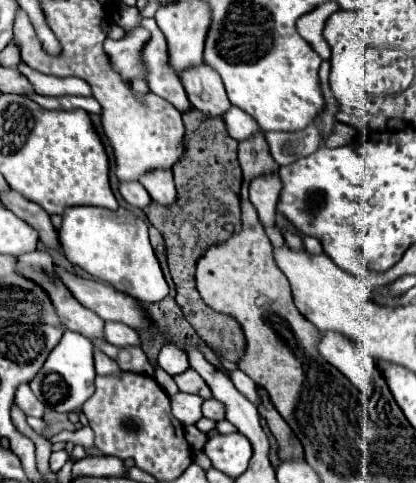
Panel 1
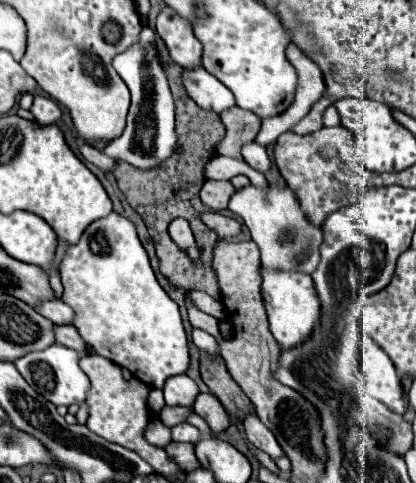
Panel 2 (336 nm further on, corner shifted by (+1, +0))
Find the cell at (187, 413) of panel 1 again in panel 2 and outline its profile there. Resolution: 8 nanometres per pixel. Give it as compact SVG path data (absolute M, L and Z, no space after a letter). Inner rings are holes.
M183 422L183 424L177 424L177 426L171 428L171 440L173 442L191 442L191 444L195 444L195 442L201 440L201 432L195 426Z

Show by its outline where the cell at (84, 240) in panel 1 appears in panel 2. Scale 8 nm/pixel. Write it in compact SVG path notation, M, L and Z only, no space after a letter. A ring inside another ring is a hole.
M111 212L109 216L91 222L89 228L83 232L79 244L65 250L65 256L59 264L59 276L65 288L63 302L67 302L75 312L73 326L99 356L119 364L121 368L127 368L149 388L163 388L167 378L187 372L189 344L179 306L159 286L149 264L149 256L137 238L135 226L127 218Z

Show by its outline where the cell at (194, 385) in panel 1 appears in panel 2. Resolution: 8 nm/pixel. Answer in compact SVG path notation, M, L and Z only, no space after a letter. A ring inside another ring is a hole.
M199 394L197 400L195 400L193 410L209 424L213 436L219 436L231 424L229 414L225 412L223 404L213 394Z

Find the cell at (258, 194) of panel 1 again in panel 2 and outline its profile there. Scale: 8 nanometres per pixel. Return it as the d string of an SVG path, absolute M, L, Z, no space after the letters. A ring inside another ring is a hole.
M255 142L243 144L241 156L249 166L253 166L255 170L259 170L263 174L271 168L271 160L269 160L269 156L267 156L267 152L265 152L265 148L261 144L255 144Z

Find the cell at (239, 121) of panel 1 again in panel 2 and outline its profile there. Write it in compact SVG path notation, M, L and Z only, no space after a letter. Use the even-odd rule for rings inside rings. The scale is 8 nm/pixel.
M201 66L183 72L183 86L185 92L191 96L191 100L203 110L213 110L219 114L235 106L235 98L231 96L231 90L219 84L219 80L215 80L215 76L211 76Z

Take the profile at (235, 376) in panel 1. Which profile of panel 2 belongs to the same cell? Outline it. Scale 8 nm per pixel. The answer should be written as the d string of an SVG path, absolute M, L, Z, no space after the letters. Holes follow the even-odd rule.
M193 328L191 340L193 340L193 344L195 344L199 350L205 350L205 352L209 352L209 354L219 354L219 348L217 348L215 338L213 338L211 334L207 334L205 330Z

